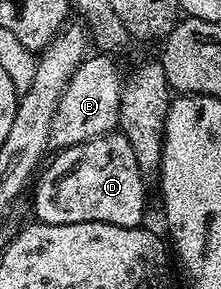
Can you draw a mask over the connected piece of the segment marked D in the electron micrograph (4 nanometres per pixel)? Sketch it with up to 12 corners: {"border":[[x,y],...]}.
{"border":[[122,132],[56,151],[33,184],[38,223],[144,223]]}

